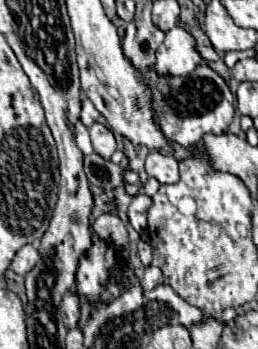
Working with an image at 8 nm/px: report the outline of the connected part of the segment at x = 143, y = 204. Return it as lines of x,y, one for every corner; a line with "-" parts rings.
143,193
133,197
133,201
129,205
127,215
129,215
129,221
131,221
131,225
137,233
143,233
147,229
147,211
149,211
149,207
151,207
151,197
147,197

